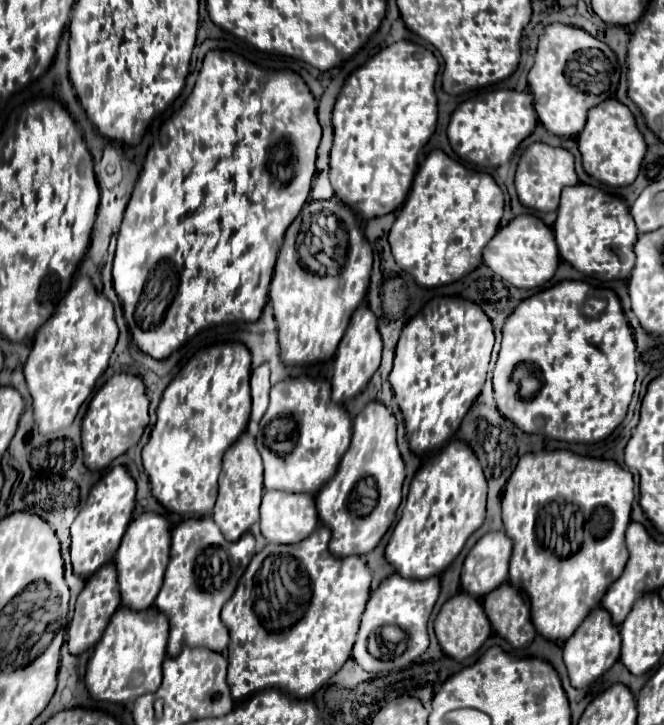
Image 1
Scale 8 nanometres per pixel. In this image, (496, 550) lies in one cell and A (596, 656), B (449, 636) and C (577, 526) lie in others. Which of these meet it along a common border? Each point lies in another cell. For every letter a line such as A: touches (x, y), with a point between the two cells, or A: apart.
A: apart
B: touches (471, 595)
C: touches (511, 552)

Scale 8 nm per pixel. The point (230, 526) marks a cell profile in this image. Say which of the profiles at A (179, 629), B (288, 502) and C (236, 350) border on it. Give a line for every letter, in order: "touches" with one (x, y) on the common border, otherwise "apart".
A: touches (223, 533)
B: touches (259, 506)
C: touches (220, 470)

